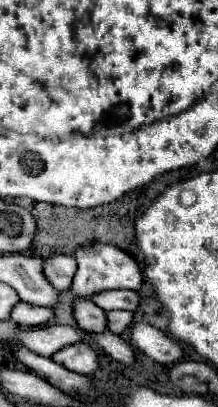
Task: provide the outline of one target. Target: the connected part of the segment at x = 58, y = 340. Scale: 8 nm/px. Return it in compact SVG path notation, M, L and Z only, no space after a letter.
M42 326L32 330L20 330L16 334L18 342L26 346L28 350L40 354L40 356L52 356L56 350L76 344L82 340L80 330L74 330L74 326Z

